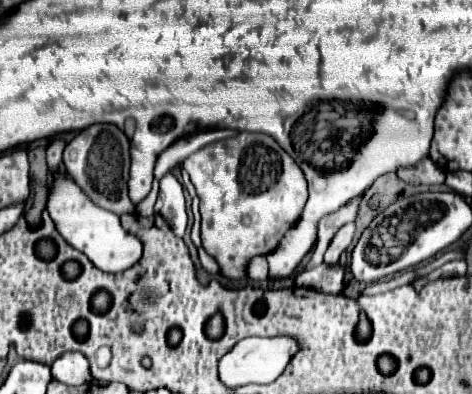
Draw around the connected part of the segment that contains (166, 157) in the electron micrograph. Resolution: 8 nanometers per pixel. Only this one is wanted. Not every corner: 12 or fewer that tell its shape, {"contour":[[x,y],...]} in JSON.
{"contour":[[231,129],[193,133],[161,153],[155,179],[179,167],[201,147],[235,137]]}

